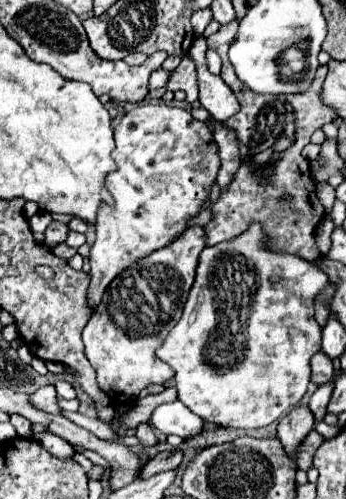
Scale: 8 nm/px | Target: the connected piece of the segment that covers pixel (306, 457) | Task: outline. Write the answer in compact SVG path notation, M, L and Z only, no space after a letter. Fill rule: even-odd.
M311 432L307 438L305 438L305 442L299 446L299 452L297 452L297 460L295 460L295 464L301 468L301 470L309 470L311 466L313 466L313 454L315 454L315 450L317 450L317 446L319 444L323 444L325 442L325 438L319 434L319 432Z

